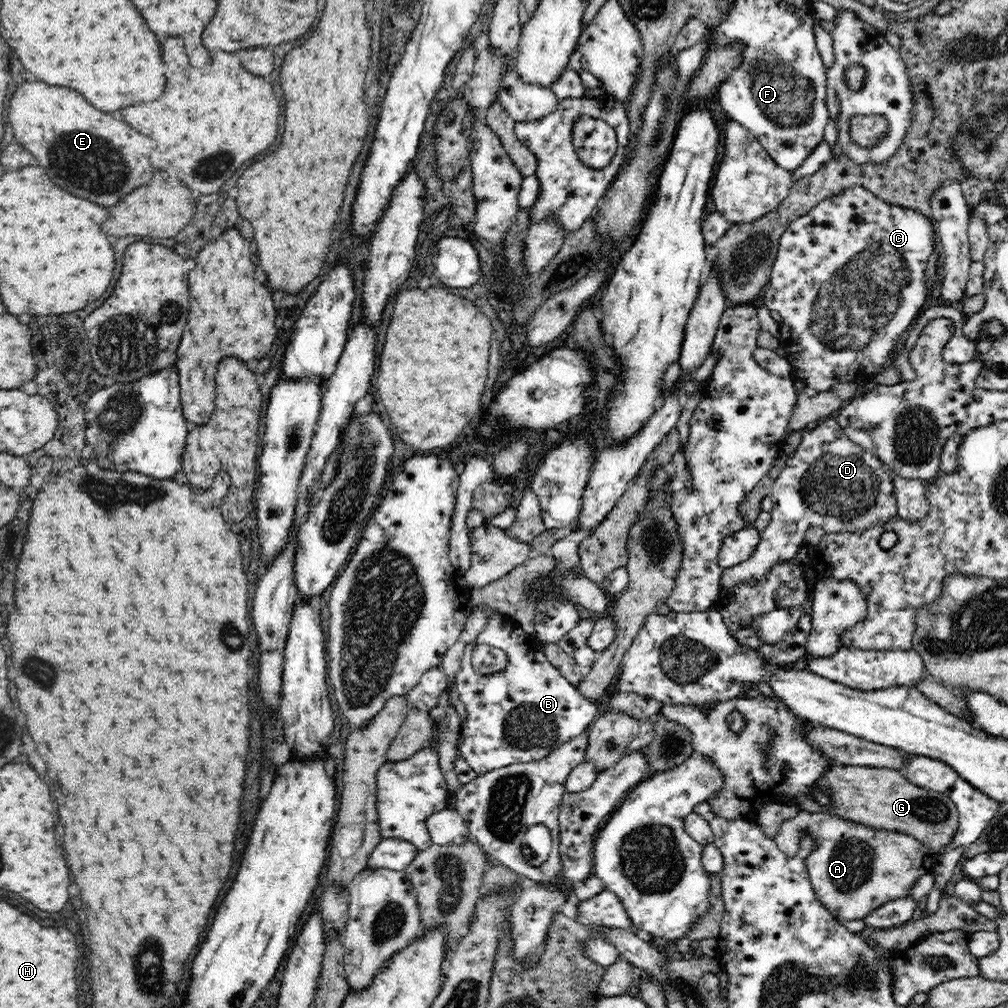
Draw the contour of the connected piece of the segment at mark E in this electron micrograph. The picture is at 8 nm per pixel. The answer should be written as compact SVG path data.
M44 82L20 84L10 96L8 122L12 126L14 142L22 144L36 158L36 164L44 168L46 176L54 184L62 186L62 190L68 190L74 196L86 198L100 206L114 206L124 194L152 180L152 166L148 156L154 150L154 142L130 128L126 122L116 120L112 114L92 108L78 92L70 88L48 86Z

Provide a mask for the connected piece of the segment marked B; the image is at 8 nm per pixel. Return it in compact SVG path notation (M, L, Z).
M490 607L482 609L489 617L482 632L478 633L476 642L504 650L507 655L507 665L500 672L481 675L472 666L471 657L475 643L470 643L464 650L460 670L456 674L455 683L459 699L465 704L467 711L467 718L461 724L456 744L460 755L478 775L510 766L510 764L540 760L551 750L589 729L590 724L599 715L596 702L584 698L578 689L562 676L560 670L546 659L545 653L533 635L521 632L519 623L508 616Z

